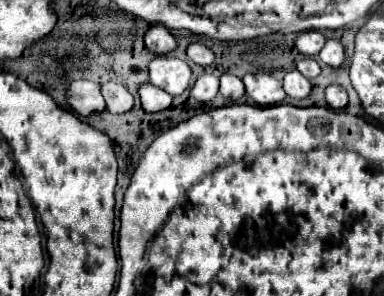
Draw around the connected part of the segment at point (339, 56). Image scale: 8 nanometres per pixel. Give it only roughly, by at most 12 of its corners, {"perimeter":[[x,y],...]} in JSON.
{"perimeter":[[326,40],[318,56],[324,64],[338,68],[344,48],[338,40]]}

